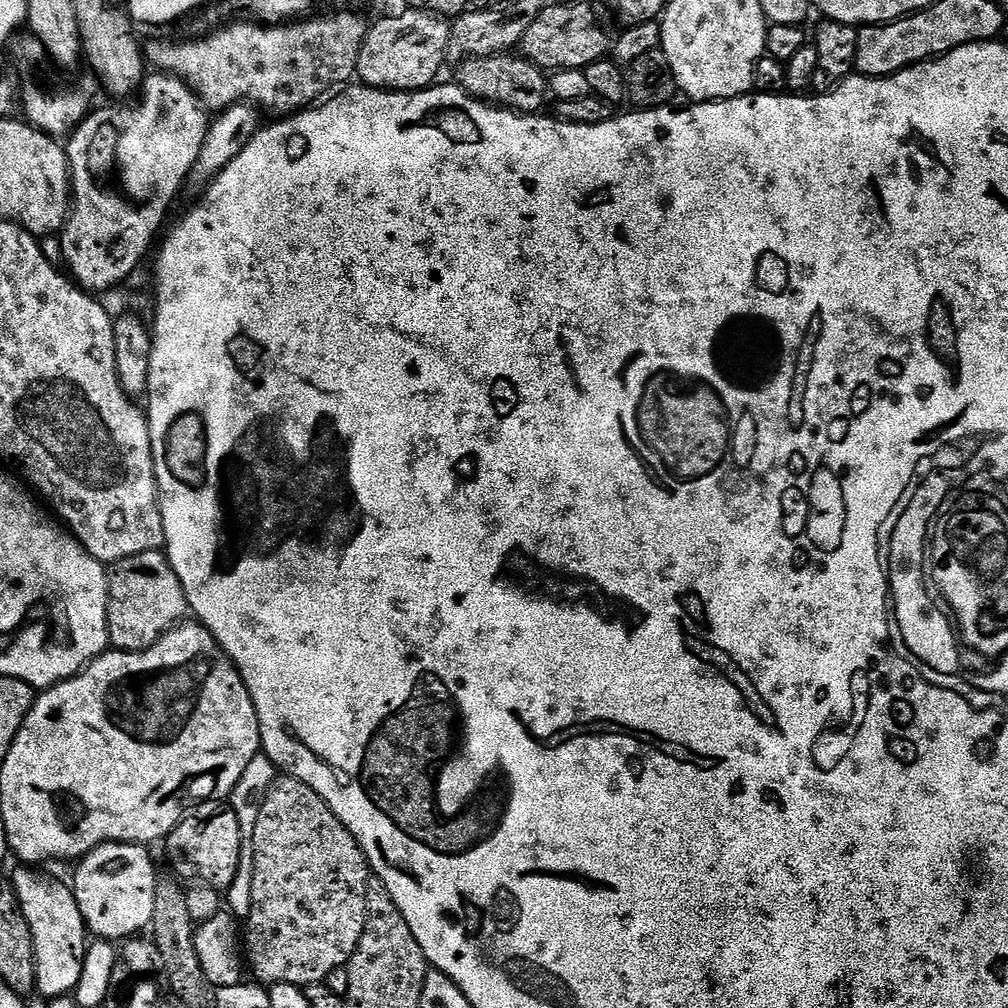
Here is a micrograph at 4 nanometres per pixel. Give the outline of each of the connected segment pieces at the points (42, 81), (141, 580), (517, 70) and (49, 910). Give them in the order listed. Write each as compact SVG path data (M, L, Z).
M17 34L10 41L11 48L13 60L11 60L11 63L13 65L15 65L14 63L36 64L37 70L40 71L36 76L36 80L28 80L24 84L22 104L24 100L25 114L23 113L23 115L26 117L27 123L31 124L33 128L47 132L53 138L63 137L69 130L83 123L84 117L89 114L90 109L93 107L92 99L96 96L96 88L98 92L98 81L95 75L87 74L88 76L80 76L73 82L72 88L67 88L64 85L62 77L47 76L44 73L50 70L53 71L54 65L48 59L48 51L42 46L42 42L38 42L36 36L31 34L25 34L25 36L23 34Z
M163 551L134 554L116 561L111 569L108 577L108 638L113 649L141 652L154 646L185 619L188 611L182 582L178 582L178 574L174 574Z
M501 54L499 56L474 56L459 61L455 65L455 83L460 89L469 92L476 100L485 104L495 104L502 108L511 108L521 114L536 114L541 111L544 99L550 96L550 80L545 69L539 68L531 60L525 60L519 54Z
M16 866L10 877L10 883L14 894L18 898L18 902L22 906L22 914L26 918L26 922L30 926L30 934L32 935L32 941L34 942L34 958L36 959L36 992L39 995L44 995L44 998L64 998L69 994L75 993L78 982L82 978L82 970L84 969L84 954L86 951L86 929L84 927L84 919L82 918L82 910L78 910L78 902L76 901L76 894L72 891L71 887L67 883L64 884L60 880L55 880L52 876L47 876L46 873L40 872L44 870L37 870L32 866Z

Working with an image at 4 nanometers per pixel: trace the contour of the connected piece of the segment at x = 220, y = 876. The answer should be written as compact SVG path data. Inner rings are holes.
M205 800L203 804L195 805L180 825L166 837L168 860L181 881L192 880L188 882L227 890L240 869L240 843L245 843L245 840L245 836L240 833L234 810L227 803Z

